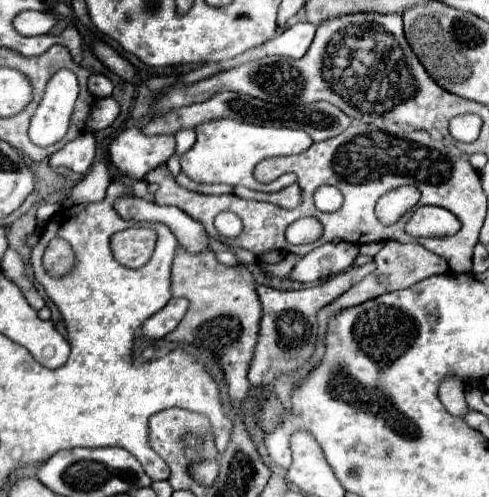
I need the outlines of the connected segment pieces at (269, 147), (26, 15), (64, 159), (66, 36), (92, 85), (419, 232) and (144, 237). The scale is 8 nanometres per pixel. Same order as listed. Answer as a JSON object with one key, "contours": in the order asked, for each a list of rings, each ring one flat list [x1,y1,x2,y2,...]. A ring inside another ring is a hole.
{"contours":[[[210,120,198,126,196,130,196,144,182,156,182,172,186,172,196,182,206,184,230,184,230,186,246,186,258,192,278,192,292,182,296,182,294,174,282,174,278,180,262,184,254,180,254,168,258,162,274,156,290,156,300,154,312,144,312,138,302,130,290,130,290,128,270,128,270,126,254,126,254,124,242,124,236,120]],[[23,11,14,20,14,28,24,36,40,36,48,34,56,24,54,12]],[[84,132,76,140,68,142,62,150,54,152,50,156,48,164,52,168,64,166,64,168,70,168,72,172,86,174,92,166,94,154,96,154,96,138,94,138,92,132]],[[72,26,66,28,66,30,58,36,58,44,64,44,64,46,70,50,70,54,72,54,72,58,74,58,76,64,82,62,82,56,84,56,84,42,82,42,82,36,78,34,76,28,72,28]],[[92,74,88,80,88,88,96,98,106,98,112,94,112,82,102,74]],[[420,206,414,210,412,218,406,224,406,234,410,236,452,236,460,230,460,222,452,212,446,212,438,206]],[[129,228,112,237,114,258,126,268,140,268,152,256,157,235,148,228]]]}

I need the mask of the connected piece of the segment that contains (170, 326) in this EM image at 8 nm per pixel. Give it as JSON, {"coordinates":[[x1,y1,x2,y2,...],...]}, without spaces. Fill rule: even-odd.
{"coordinates":[[172,298,166,308,162,308,158,314,150,316,144,324,142,324,142,334,146,340,162,340,168,332,172,332,180,320,184,318,186,310,188,310,189,301,186,298]]}

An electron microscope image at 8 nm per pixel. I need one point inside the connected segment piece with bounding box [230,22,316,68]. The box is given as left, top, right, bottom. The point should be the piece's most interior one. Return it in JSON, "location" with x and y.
{"location":[294,42]}

